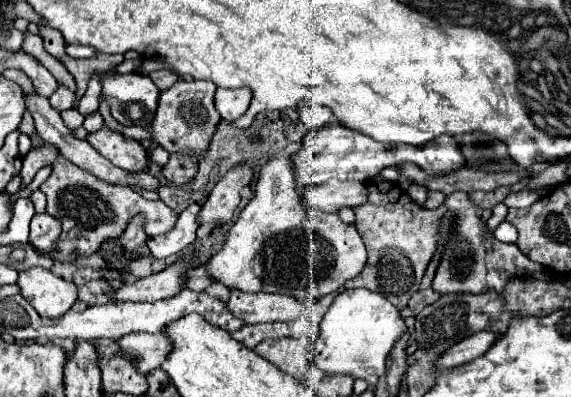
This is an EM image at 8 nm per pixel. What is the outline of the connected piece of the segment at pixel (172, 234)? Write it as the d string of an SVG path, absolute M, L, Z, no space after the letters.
M190 203L182 213L180 213L180 219L176 223L176 227L164 235L158 235L158 237L150 237L146 241L152 257L156 259L166 259L168 255L174 255L174 253L180 253L184 251L188 245L194 243L196 239L196 217L200 213L200 205L198 203Z

